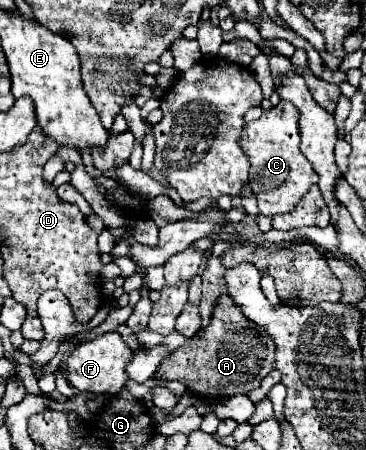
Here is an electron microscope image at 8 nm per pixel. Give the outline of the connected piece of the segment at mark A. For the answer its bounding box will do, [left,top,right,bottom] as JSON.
[156,296,274,398]

